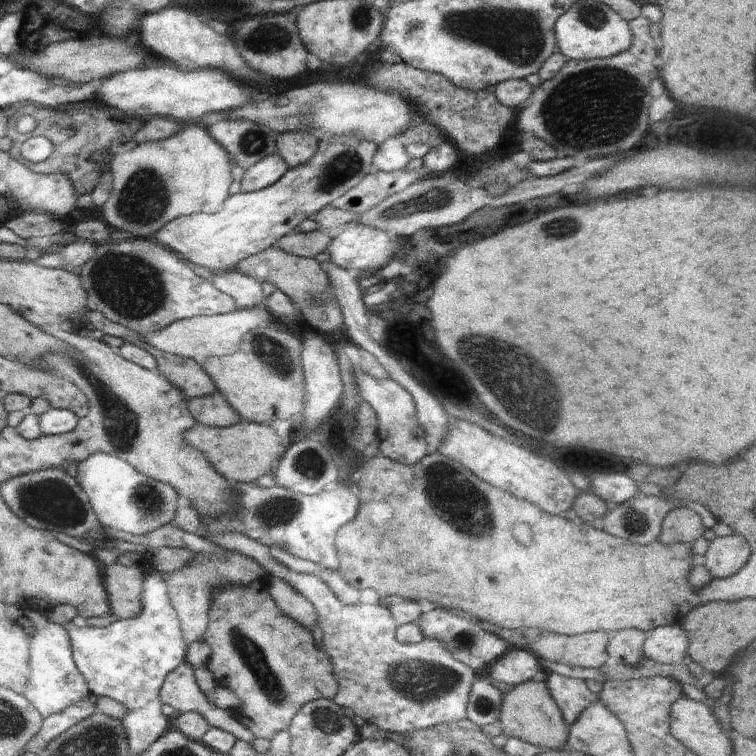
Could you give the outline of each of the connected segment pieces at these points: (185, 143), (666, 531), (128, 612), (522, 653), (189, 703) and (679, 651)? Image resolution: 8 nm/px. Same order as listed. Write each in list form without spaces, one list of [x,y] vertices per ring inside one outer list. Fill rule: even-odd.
[[[186,124],[180,132],[174,136],[160,140],[160,142],[146,142],[136,146],[134,150],[115,150],[109,160],[112,164],[108,166],[113,176],[112,192],[108,200],[102,205],[102,218],[118,228],[122,237],[140,237],[151,239],[166,222],[174,220],[176,216],[186,216],[194,212],[218,212],[222,202],[227,199],[228,188],[233,182],[233,161],[228,152],[208,136],[208,132],[196,124]]]
[[[674,508],[666,518],[658,538],[664,544],[692,544],[698,538],[707,535],[700,516],[690,508]]]
[[[106,564],[102,570],[112,614],[116,619],[136,616],[141,609],[142,568]]]
[[[510,650],[504,654],[498,662],[492,664],[488,680],[500,680],[511,687],[525,683],[526,681],[536,680],[540,672],[538,660],[526,652],[526,650]]]
[[[186,660],[164,679],[159,693],[161,702],[175,708],[176,714],[196,711],[210,723],[211,727],[221,728],[235,736],[237,740],[251,744],[256,738],[253,732],[236,718],[234,712],[218,708],[208,700],[194,679],[194,669]]]
[[[681,625],[660,626],[648,632],[650,638],[644,642],[644,656],[660,664],[680,664],[688,654],[687,632]]]

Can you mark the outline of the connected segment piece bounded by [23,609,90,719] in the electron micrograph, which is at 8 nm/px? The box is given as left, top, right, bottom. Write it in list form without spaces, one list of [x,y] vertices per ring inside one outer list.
[[[27,609],[24,616],[32,621],[35,631],[30,638],[31,673],[23,695],[44,719],[84,698],[90,694],[90,690],[86,679],[75,665],[69,634],[64,626],[50,622],[44,612],[37,610]]]

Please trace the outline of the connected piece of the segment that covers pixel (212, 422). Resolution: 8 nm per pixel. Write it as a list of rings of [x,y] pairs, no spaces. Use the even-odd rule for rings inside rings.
[[[219,390],[208,396],[190,398],[187,400],[187,407],[196,423],[208,426],[229,427],[242,420]]]

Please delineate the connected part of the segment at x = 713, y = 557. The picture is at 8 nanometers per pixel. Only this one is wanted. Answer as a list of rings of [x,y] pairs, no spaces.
[[[739,534],[711,537],[710,541],[709,548],[700,561],[711,572],[713,578],[732,576],[746,564],[750,556],[750,546]]]

